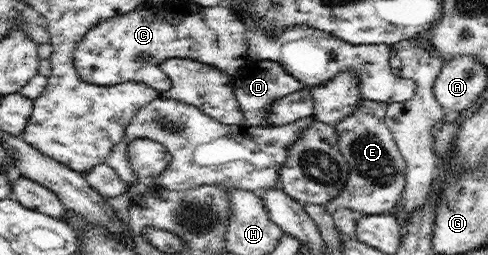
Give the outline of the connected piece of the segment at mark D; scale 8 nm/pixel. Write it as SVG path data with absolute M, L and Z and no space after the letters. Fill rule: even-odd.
M252 60L241 69L234 79L235 97L239 102L241 111L243 111L243 123L245 125L267 126L267 117L269 109L275 101L297 93L305 87L295 77L286 73L281 67L281 63L271 60Z

